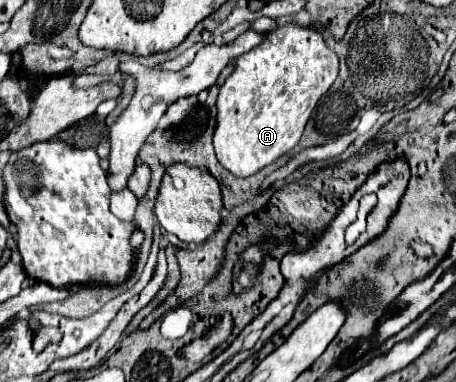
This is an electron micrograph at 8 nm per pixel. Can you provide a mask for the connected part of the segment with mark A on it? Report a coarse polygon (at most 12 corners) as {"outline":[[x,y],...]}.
{"outline":[[297,23],[219,91],[219,163],[249,177],[291,151],[339,59]]}

